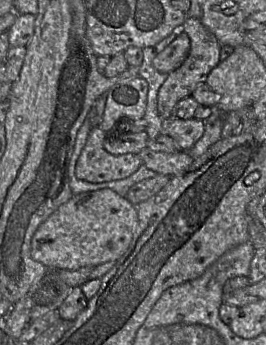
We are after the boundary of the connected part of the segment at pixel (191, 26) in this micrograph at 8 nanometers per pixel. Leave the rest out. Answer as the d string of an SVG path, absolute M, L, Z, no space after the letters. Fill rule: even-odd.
M188 17L181 31L186 33L190 39L191 48L187 59L175 71L169 73L168 78L161 86L158 93L158 112L163 120L173 117L173 111L177 103L192 95L193 91L203 83L206 83L210 72L219 64L222 46L217 38L198 20Z

